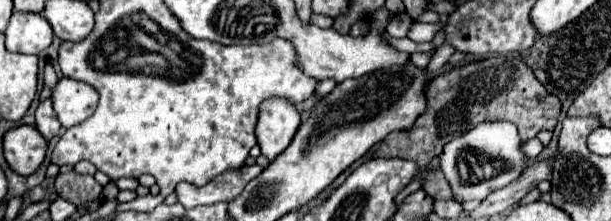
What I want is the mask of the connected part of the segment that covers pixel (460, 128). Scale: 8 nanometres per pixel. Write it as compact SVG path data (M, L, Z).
M512 55L488 57L476 63L454 67L430 81L426 97L428 97L428 109L416 119L414 127L408 131L390 133L378 145L374 157L402 157L416 161L420 167L418 177L426 175L424 191L432 199L452 199L452 191L446 177L440 173L426 173L426 165L448 143L448 135L466 133L466 129L470 131L480 121L506 119L518 127L520 139L526 141L536 137L542 129L552 131L560 115L558 97L550 95L542 87L542 83L534 77L534 71L522 59L516 59Z

